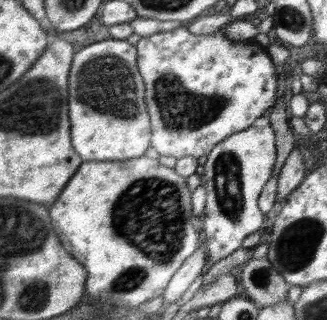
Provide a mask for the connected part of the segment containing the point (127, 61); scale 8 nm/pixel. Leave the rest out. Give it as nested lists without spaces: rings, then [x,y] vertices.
[[[108,38],[76,52],[76,63],[71,63],[72,143],[85,162],[139,158],[150,147],[144,81],[138,68],[138,48],[124,39]]]

